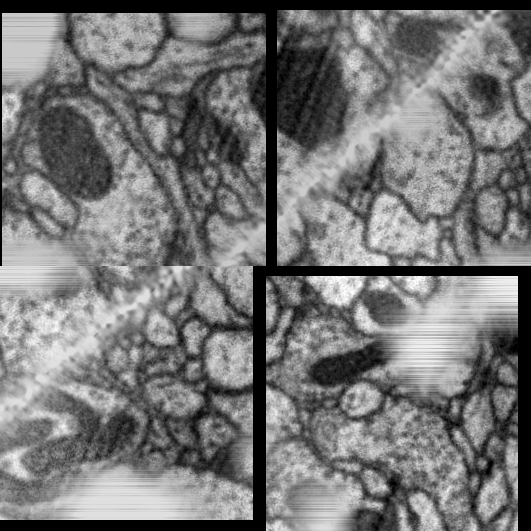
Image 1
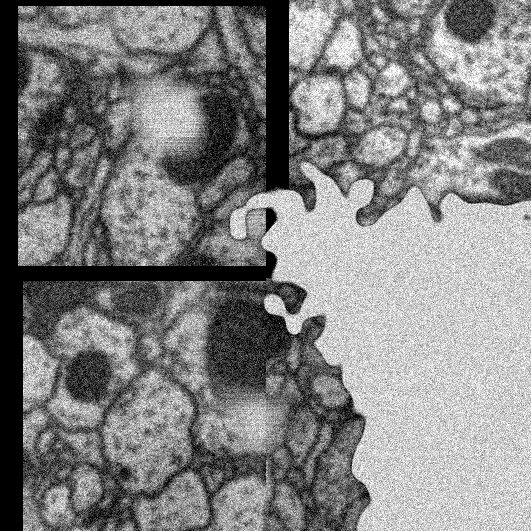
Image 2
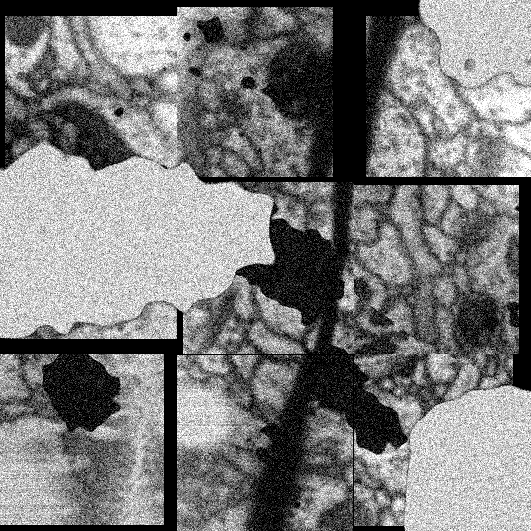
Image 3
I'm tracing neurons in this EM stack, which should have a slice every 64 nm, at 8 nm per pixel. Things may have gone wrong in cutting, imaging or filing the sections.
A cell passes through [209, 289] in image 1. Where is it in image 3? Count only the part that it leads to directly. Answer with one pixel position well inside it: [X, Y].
[277, 348]

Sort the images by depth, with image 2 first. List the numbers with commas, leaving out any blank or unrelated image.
2, 1, 3

